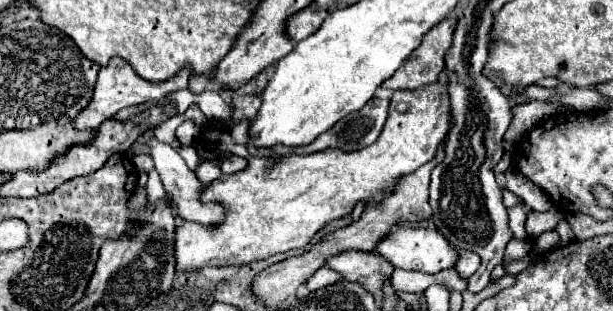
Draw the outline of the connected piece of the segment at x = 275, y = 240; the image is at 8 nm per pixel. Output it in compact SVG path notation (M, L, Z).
M443 72L439 80L429 86L393 92L389 118L385 122L385 130L381 130L381 138L359 152L323 150L305 156L293 154L267 166L265 158L251 156L245 145L236 144L231 135L225 133L217 147L222 153L245 157L247 166L241 172L219 176L215 182L205 186L201 194L201 200L205 202L223 204L223 224L207 228L197 222L177 218L177 270L241 266L265 260L273 254L305 248L325 224L351 214L359 202L381 202L381 194L385 194L385 190L393 190L393 182L397 182L401 174L411 174L429 162L449 132L449 112L447 72Z

